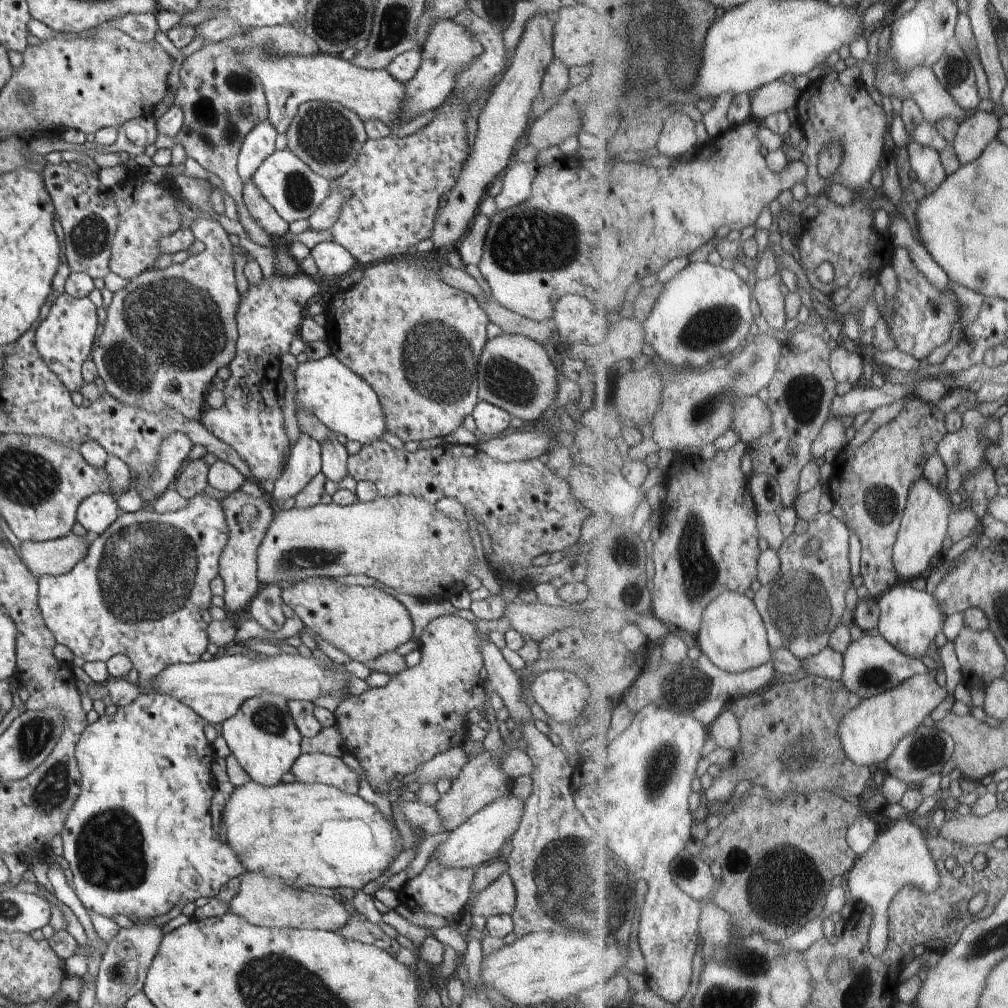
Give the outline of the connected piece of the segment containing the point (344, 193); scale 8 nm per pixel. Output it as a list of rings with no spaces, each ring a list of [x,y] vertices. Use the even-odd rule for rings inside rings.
[[[339,179],[330,181],[329,193],[322,203],[308,219],[310,228],[308,230],[324,230],[332,228],[341,213],[343,202],[352,197],[350,188],[340,188],[337,183]]]

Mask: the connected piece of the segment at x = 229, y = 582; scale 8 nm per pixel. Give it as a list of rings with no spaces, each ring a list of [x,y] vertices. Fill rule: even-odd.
[[[238,489],[221,500],[227,524],[227,541],[220,553],[218,575],[225,584],[224,608],[231,611],[248,609],[248,604],[260,584],[257,579],[257,550],[270,526],[273,510],[269,496],[254,497]]]

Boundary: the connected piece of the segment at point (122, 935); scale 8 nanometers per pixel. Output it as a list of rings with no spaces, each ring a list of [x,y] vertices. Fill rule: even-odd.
[[[150,919],[134,923],[129,928],[120,927],[118,934],[105,944],[97,976],[96,1000],[104,1006],[120,1007],[136,992],[144,989],[151,962],[163,938],[161,927],[154,925]]]

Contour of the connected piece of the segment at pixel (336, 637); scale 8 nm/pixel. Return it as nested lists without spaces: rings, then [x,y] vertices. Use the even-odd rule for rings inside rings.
[[[304,578],[281,589],[281,597],[298,614],[306,628],[350,659],[365,665],[413,638],[413,622],[406,607],[394,596],[374,586],[344,585],[334,580],[325,582]]]

